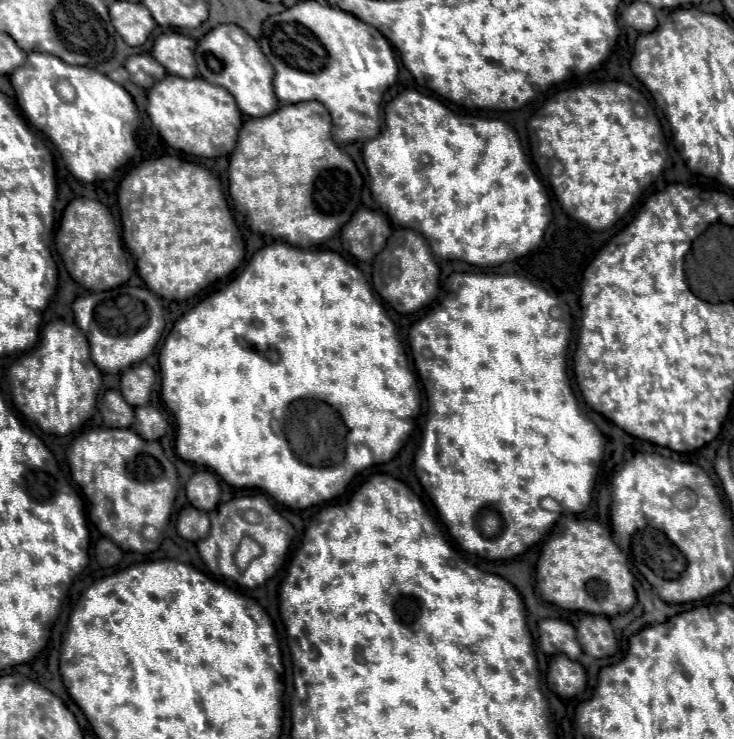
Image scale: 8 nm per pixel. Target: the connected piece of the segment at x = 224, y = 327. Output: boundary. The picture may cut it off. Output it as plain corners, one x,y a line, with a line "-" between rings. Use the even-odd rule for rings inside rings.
273,241
258,249
252,255
252,271
242,269
222,291
216,291
201,300
194,309
188,311
188,315
184,313
160,349
159,365
162,399
178,423
176,453
184,461
212,469
224,483
232,487
262,489
276,503
282,503
290,509
308,509
312,505
319,505
322,509
322,504
328,506
336,503
357,474
369,467
388,463
396,456
408,441
420,415
418,381
408,369
406,353
400,347
394,323
382,307
382,301
372,293
362,271
334,251
298,249
284,241
-
238,337
242,337
248,347
238,345

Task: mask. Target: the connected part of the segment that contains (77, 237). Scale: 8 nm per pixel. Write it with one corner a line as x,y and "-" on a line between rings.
74,199
68,203
60,221
60,229
56,233
56,249
70,277
90,291
108,291
130,279
128,259
114,217
108,207
98,201

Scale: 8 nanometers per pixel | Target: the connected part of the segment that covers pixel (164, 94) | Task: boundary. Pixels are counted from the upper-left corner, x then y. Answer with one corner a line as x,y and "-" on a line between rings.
166,75
160,83
154,83
152,89
148,89
146,111
156,131
172,149
204,159
228,155
236,145
236,135
242,125
240,111
232,95
224,87
216,87
200,77
184,79

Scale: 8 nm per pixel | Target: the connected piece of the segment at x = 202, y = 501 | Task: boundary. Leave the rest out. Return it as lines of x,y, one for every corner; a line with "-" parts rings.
198,471
186,483
188,501
202,511
212,511
220,502
220,485
212,471

